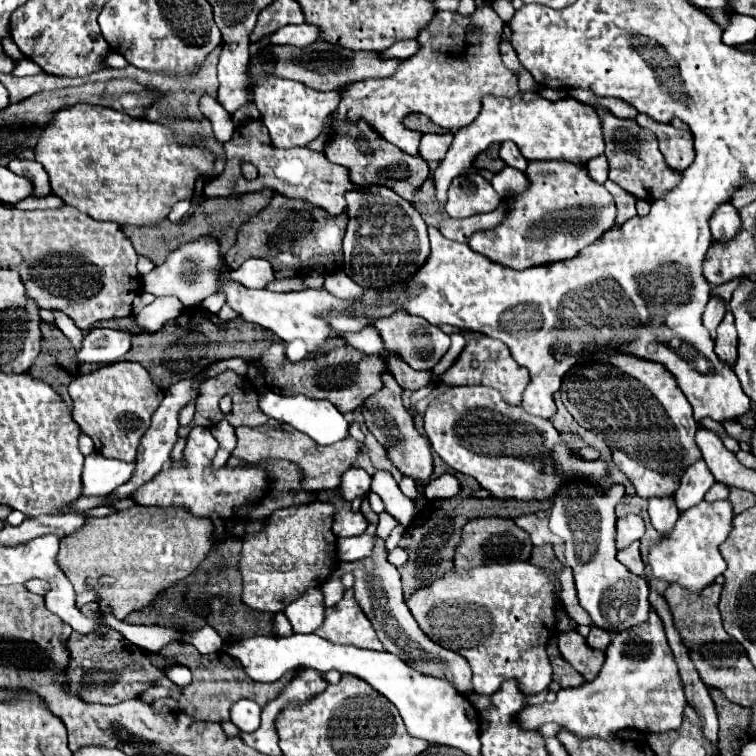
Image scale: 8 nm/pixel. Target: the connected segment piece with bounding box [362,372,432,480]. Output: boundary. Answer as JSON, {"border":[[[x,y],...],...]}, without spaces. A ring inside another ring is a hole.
{"border":[[[384,372],[384,386],[380,392],[376,392],[372,398],[364,400],[362,404],[362,416],[368,426],[368,430],[376,436],[376,440],[386,448],[388,456],[392,458],[394,466],[406,474],[416,478],[430,478],[432,474],[432,452],[426,438],[422,438],[412,422],[412,416],[402,406],[402,388],[396,384],[396,380],[390,376],[390,372]]]}

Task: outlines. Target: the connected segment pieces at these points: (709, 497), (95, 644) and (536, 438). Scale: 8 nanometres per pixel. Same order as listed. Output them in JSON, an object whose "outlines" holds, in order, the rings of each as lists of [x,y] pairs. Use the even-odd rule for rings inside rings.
{"outlines":[[[[716,482],[716,484],[712,484],[712,488],[706,492],[704,500],[706,500],[706,502],[716,502],[716,500],[728,498],[728,494],[730,494],[730,488],[728,488],[726,484],[720,484],[720,482]]],[[[108,630],[108,636],[78,634],[72,632],[68,646],[72,648],[72,664],[68,666],[68,692],[84,696],[84,700],[94,700],[100,704],[120,704],[124,700],[140,698],[156,680],[166,676],[166,668],[176,662],[160,656],[158,652],[142,650],[140,646],[128,642],[120,632]]],[[[460,386],[450,388],[444,394],[436,396],[424,414],[424,430],[436,454],[454,470],[474,476],[482,488],[490,490],[496,498],[518,498],[518,500],[548,500],[556,494],[558,484],[576,478],[588,478],[588,482],[598,484],[600,476],[606,474],[606,464],[600,460],[584,462],[560,440],[560,434],[550,420],[530,416],[520,406],[506,404],[500,398],[500,392],[488,386]]]]}

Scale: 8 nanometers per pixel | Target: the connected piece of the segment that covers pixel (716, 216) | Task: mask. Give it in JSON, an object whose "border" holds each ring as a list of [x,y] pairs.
{"border":[[[720,204],[710,216],[712,238],[718,242],[724,242],[730,236],[734,236],[738,228],[740,228],[740,218],[738,218],[738,210],[732,204]]]}

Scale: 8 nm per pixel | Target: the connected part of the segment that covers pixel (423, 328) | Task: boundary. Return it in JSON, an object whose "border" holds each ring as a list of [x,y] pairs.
{"border":[[[398,308],[392,316],[386,318],[376,318],[374,326],[378,328],[378,332],[384,338],[384,344],[388,348],[388,352],[398,352],[412,368],[416,370],[428,370],[434,368],[436,362],[446,354],[446,350],[450,348],[450,336],[444,334],[438,326],[430,324],[428,320],[420,318],[420,316],[412,316],[410,312],[406,312],[404,308]]]}

